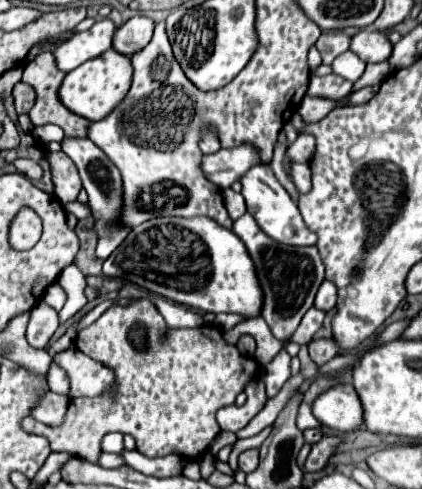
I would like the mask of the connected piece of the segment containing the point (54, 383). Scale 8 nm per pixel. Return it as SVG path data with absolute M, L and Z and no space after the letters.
M52 362L50 372L48 372L48 386L50 386L54 392L68 394L68 378L66 378L64 370L62 370L60 366L56 366L54 362Z

